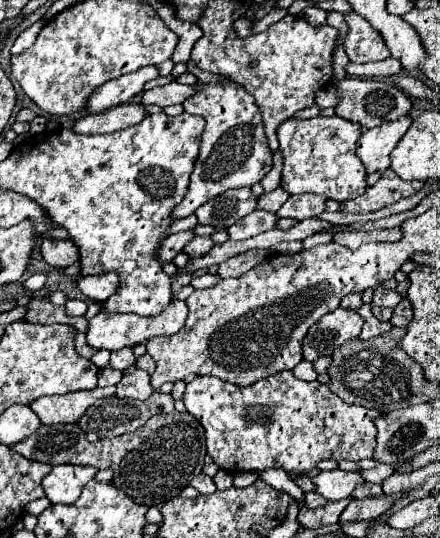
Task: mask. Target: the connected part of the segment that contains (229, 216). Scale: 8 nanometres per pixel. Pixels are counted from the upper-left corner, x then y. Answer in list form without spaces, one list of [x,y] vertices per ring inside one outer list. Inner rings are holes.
[[[241,187],[235,191],[225,191],[223,195],[207,201],[203,207],[195,211],[195,215],[201,225],[227,229],[245,215],[249,215],[255,209],[255,203],[257,197],[251,193],[251,189]]]

